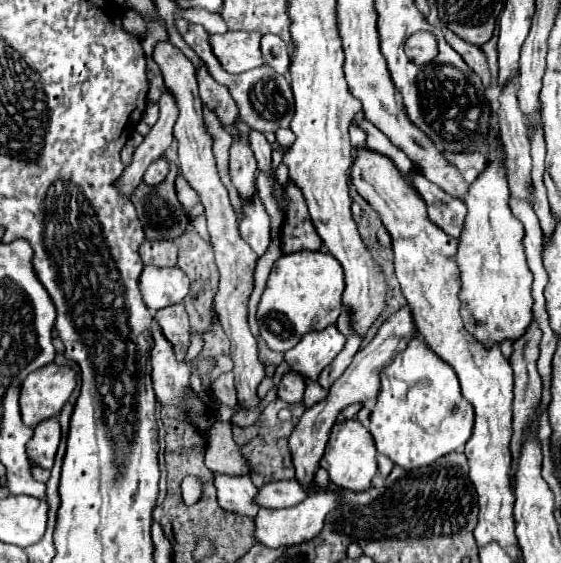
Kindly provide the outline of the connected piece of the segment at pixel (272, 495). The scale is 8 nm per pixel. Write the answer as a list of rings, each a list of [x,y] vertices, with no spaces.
[[[296,480],[268,482],[258,488],[258,504],[262,508],[288,508],[300,504],[308,492]]]

